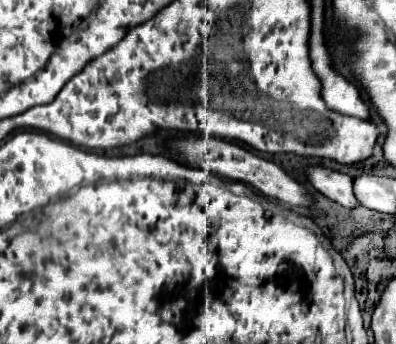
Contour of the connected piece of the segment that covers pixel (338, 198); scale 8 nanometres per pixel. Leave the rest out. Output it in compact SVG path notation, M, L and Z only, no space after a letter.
M310 166L306 170L306 174L310 176L312 186L322 192L326 198L338 202L344 208L356 208L360 206L356 196L354 196L354 180L348 174L336 172L336 170L328 170L324 166Z

